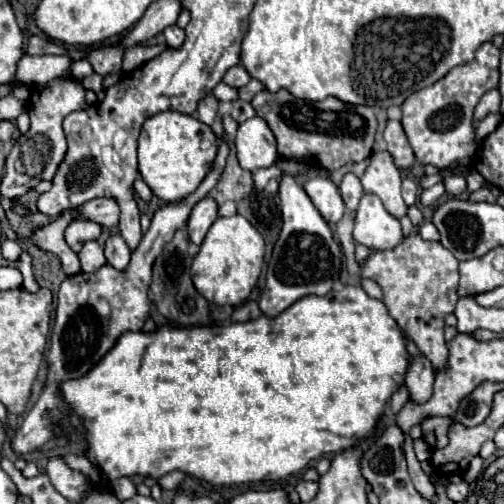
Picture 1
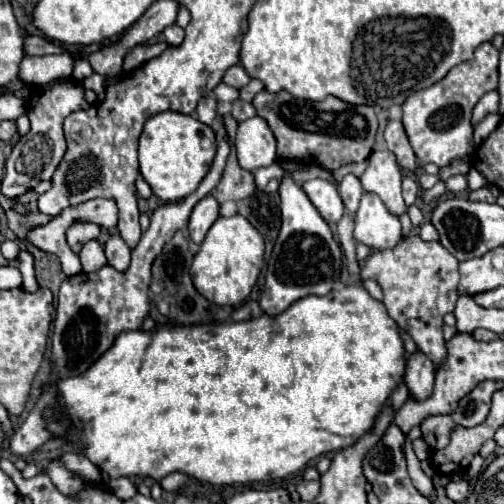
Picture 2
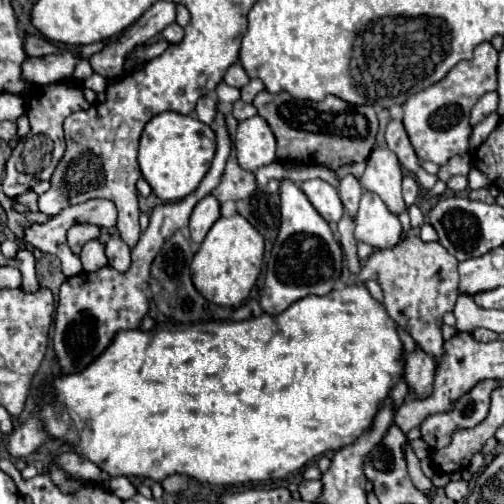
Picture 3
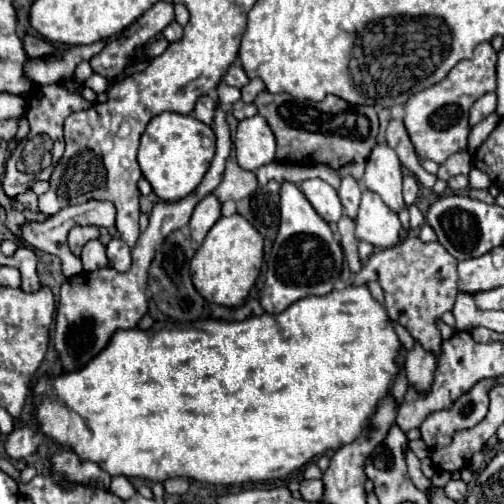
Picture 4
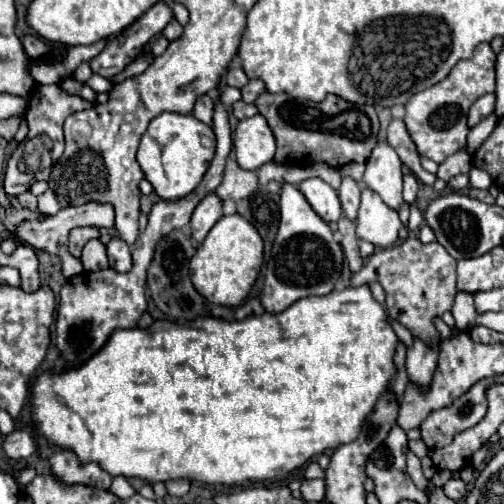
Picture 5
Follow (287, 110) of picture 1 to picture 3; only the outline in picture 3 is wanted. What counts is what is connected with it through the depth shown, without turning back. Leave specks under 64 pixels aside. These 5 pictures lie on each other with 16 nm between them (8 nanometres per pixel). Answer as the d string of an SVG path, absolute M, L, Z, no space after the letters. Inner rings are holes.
M262 90L252 104L276 136L276 156L280 162L298 162L306 166L316 162L336 170L350 162L364 162L374 148L378 118L372 106L354 106L336 96L328 96L322 102L308 102L292 98L288 92L270 94L266 90Z

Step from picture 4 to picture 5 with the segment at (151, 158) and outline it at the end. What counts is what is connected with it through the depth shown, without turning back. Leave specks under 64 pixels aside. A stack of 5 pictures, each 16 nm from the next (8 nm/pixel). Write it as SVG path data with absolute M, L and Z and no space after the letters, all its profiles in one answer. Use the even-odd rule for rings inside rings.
M162 112L156 116L138 148L138 164L144 172L144 178L154 186L154 192L162 200L178 200L188 196L202 180L208 170L208 164L216 150L216 136L212 128L192 114L176 114L176 112Z

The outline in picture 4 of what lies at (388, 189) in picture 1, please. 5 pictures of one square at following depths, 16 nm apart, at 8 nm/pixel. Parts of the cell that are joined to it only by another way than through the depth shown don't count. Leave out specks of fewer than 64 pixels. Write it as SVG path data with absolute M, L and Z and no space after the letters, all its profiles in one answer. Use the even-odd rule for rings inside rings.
M386 144L372 150L362 176L362 186L376 192L392 212L398 214L404 208L402 166L396 152L392 152Z

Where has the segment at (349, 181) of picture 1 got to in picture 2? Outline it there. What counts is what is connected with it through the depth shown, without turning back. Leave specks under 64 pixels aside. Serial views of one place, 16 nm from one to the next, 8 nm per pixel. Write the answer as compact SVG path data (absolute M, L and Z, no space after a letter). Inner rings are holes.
M346 174L344 180L338 186L338 192L342 196L342 202L346 204L346 210L348 212L356 212L358 202L360 202L360 198L364 194L364 188L362 188L360 180L354 174Z

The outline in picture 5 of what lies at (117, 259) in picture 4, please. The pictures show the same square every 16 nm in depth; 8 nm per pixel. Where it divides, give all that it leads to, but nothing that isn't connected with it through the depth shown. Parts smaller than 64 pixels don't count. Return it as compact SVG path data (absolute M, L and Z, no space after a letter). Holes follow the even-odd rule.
M114 236L106 248L108 248L110 266L112 266L116 272L128 272L128 270L132 268L130 248L128 248L128 244L126 244L124 240L120 240L120 238Z

